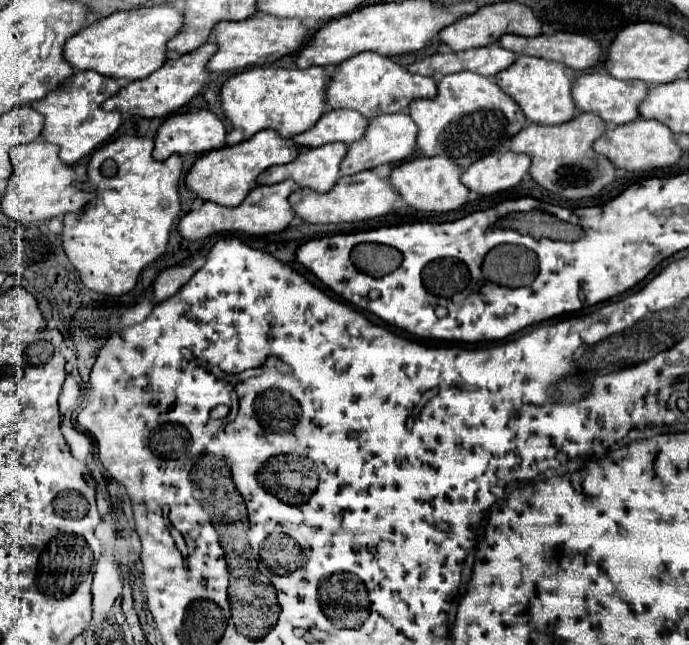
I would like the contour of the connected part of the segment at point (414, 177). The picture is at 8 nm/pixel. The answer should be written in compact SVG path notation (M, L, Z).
M416 157L412 161L400 163L392 169L388 177L400 199L418 211L452 211L466 203L468 189L460 183L460 169L448 161L448 157Z

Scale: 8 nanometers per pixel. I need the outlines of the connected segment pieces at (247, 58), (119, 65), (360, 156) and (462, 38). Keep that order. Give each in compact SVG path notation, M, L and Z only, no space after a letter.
M256 13L244 21L220 21L214 29L214 41L218 45L216 55L208 61L210 73L230 73L256 65L270 65L288 53L296 53L304 45L306 27L296 19L278 19L272 15Z
M152 5L112 13L72 35L64 45L64 59L76 71L90 69L106 77L126 81L144 79L164 65L164 45L178 33L182 19L184 17L180 17L180 9L172 5Z
M392 113L392 115L378 115L368 121L368 127L356 143L348 145L348 153L340 163L340 175L354 175L366 169L374 169L382 163L400 163L410 157L416 149L416 125L408 117L408 113Z
M494 3L494 5L484 5L476 13L460 17L452 25L444 27L440 31L440 41L446 43L452 51L464 51L472 47L484 47L488 43L496 43L500 35L504 33L514 33L514 35L526 35L534 37L542 33L542 23L532 15L532 9L520 3Z

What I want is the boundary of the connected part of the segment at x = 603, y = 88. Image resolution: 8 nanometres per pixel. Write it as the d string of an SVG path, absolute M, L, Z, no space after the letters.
M606 71L584 73L584 75L576 77L572 83L572 99L574 99L576 109L596 113L610 127L624 125L628 121L638 119L636 105L640 105L640 101L646 97L646 93L648 93L646 83L642 83L642 81L620 81L620 79L614 79L612 75L608 75Z

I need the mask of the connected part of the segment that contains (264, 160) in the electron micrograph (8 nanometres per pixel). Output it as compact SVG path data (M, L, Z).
M272 129L260 131L248 141L242 141L232 147L214 149L214 151L204 153L202 157L198 157L196 163L192 165L192 169L186 173L184 185L202 201L212 201L222 207L236 207L236 205L240 205L240 201L244 201L248 191L254 187L256 177L264 169L268 169L272 165L290 163L292 159L296 159L296 155L298 155L298 147L294 145L292 139L282 139Z

